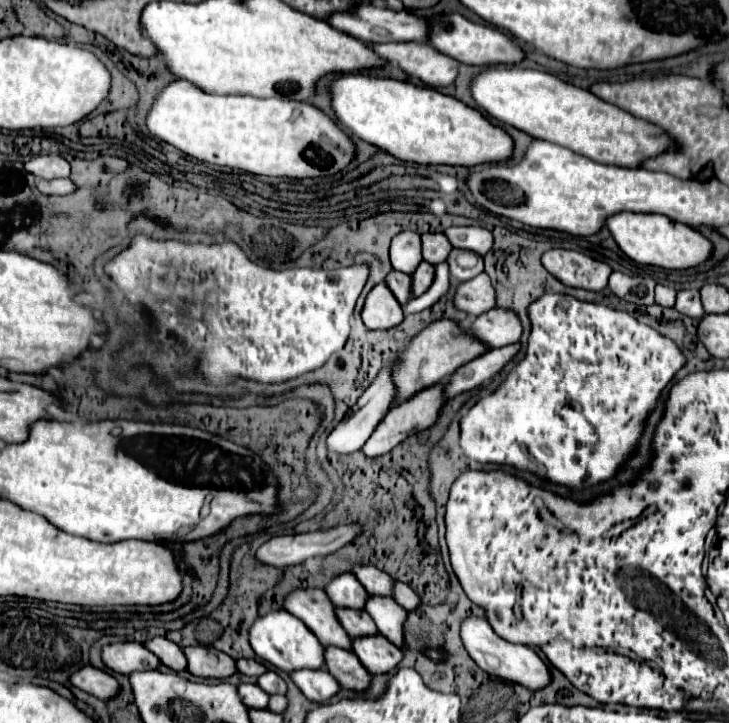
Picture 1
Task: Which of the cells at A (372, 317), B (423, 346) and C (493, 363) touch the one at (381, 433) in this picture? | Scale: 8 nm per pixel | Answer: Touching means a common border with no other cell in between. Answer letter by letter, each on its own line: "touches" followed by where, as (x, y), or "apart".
A: apart
B: touches (421, 389)
C: touches (444, 391)

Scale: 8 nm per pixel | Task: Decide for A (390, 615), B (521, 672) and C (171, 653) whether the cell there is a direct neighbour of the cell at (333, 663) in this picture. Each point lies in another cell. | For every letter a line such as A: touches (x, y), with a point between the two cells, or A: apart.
A: apart
B: apart
C: apart

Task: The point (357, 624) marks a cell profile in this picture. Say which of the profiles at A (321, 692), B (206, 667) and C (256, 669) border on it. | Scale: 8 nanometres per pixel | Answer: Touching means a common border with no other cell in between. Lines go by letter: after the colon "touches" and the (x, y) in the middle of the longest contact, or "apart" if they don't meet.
A: apart
B: apart
C: apart

